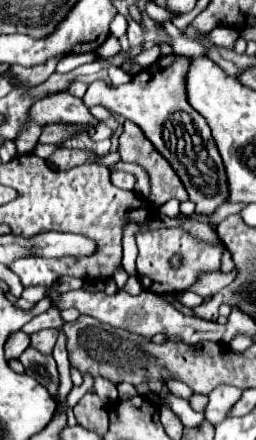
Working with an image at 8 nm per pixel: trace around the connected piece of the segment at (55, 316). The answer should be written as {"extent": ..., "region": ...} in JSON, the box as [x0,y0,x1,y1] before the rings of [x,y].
{"extent":[23,305,63,335],"region":[[[53,305],[49,307],[45,313],[33,317],[29,323],[23,325],[23,331],[27,335],[35,333],[35,331],[41,331],[41,329],[47,329],[47,327],[55,327],[55,329],[61,329],[63,327],[63,317],[61,317],[61,311]]]}

